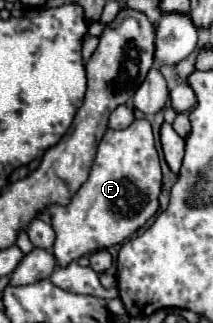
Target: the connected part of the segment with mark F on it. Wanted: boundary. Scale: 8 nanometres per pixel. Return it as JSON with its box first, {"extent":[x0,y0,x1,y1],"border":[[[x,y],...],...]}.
{"extent":[50,118,162,268],"border":[[[146,118],[134,120],[124,130],[108,128],[102,142],[98,144],[98,152],[96,152],[88,180],[80,186],[80,190],[74,194],[74,198],[70,200],[68,206],[50,206],[52,228],[56,232],[56,242],[52,248],[56,264],[64,268],[84,254],[94,254],[98,250],[106,250],[106,248],[130,238],[136,230],[140,230],[156,214],[161,186],[162,168],[158,150],[154,144],[154,132],[152,132],[150,120],[146,120]]]}

